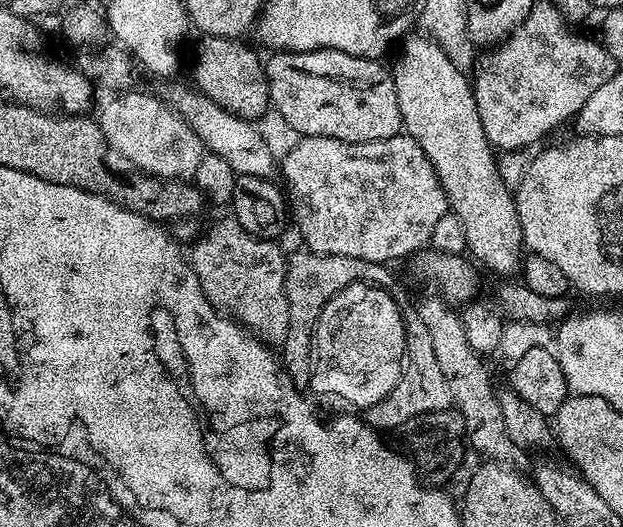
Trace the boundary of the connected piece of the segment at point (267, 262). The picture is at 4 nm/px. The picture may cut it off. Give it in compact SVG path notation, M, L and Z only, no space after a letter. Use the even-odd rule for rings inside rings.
M225 215L222 221L217 221L197 242L193 250L188 250L187 260L193 266L195 275L203 287L203 295L214 307L233 318L238 325L249 330L255 337L260 337L270 347L281 347L285 344L285 336L289 330L289 308L287 307L287 291L285 290L285 266L287 253L277 246L276 240L258 237Z

